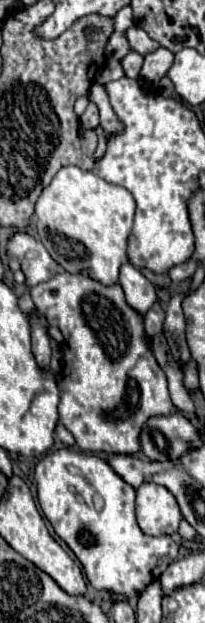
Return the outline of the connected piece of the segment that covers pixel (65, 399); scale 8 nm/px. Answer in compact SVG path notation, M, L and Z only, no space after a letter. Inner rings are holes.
M56 274L54 278L30 288L30 294L32 294L32 300L38 308L38 312L42 312L50 326L58 326L62 336L64 336L64 368L62 368L62 380L60 380L60 406L58 406L58 412L60 412L60 422L72 432L72 436L76 438L76 444L80 450L84 452L108 452L108 454L118 454L118 452L128 452L128 454L136 454L140 452L140 430L144 426L144 422L148 422L148 418L154 418L154 416L168 416L174 408L172 400L170 400L170 394L168 394L168 380L166 380L166 374L164 370L158 366L152 350L150 350L150 340L146 338L144 334L144 320L142 316L132 310L126 300L124 300L124 292L122 292L122 286L120 284L114 284L114 286L102 286L100 282L88 278L88 276L82 276L82 274Z

